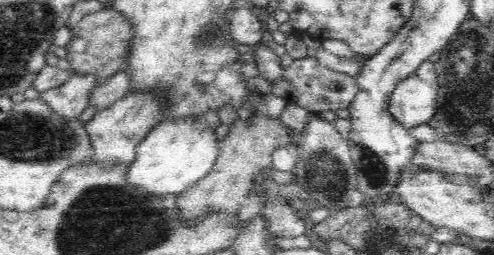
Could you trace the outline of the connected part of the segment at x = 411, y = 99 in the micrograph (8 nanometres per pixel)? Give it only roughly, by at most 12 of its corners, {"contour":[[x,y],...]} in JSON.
{"contour":[[435,63],[395,87],[388,111],[410,131],[435,120]]}

